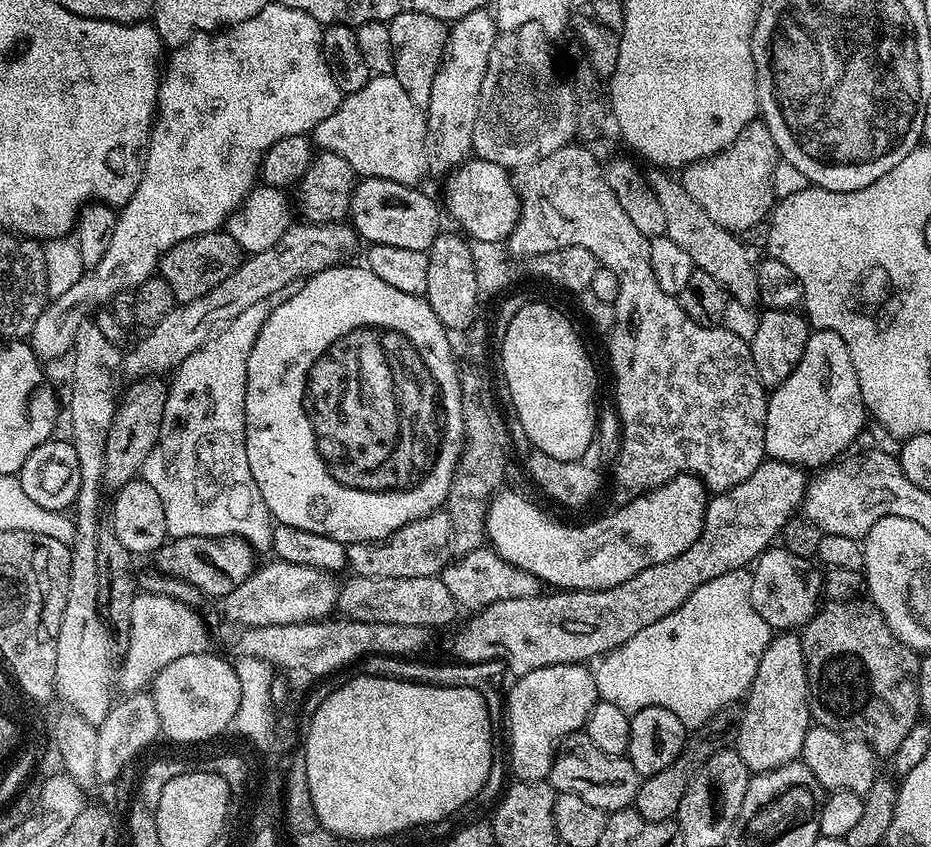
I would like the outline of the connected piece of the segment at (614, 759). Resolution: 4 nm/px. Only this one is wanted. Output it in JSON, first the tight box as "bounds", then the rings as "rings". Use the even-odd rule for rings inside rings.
{"bounds":[547,734,641,814],"rings":[[[573,734],[560,741],[547,781],[557,793],[578,794],[578,798],[590,802],[590,806],[598,806],[603,812],[611,814],[633,807],[641,779],[627,755],[606,754],[590,742],[587,734]]]}

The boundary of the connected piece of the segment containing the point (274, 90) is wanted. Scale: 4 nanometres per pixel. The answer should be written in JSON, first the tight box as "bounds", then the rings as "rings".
{"bounds":[83,2,342,296],"rings":[[[269,2],[262,10],[258,10],[258,14],[254,14],[254,18],[243,20],[213,33],[198,32],[181,48],[175,49],[171,53],[172,57],[166,60],[166,67],[160,77],[160,93],[156,99],[157,109],[148,137],[144,171],[140,174],[138,190],[134,190],[127,204],[119,209],[113,241],[110,242],[105,257],[96,268],[91,269],[90,274],[83,278],[83,287],[88,287],[90,295],[96,296],[99,292],[105,292],[106,295],[112,296],[115,292],[122,291],[123,288],[129,288],[129,290],[139,288],[142,281],[157,271],[160,257],[166,250],[170,250],[170,246],[203,232],[217,231],[227,221],[229,215],[244,203],[244,199],[257,183],[260,160],[263,158],[264,152],[270,150],[270,146],[274,146],[274,142],[278,142],[282,138],[311,133],[312,129],[318,126],[318,122],[322,122],[322,118],[330,118],[330,114],[334,114],[334,110],[340,105],[342,93],[336,87],[334,78],[328,69],[328,63],[324,61],[324,51],[320,48],[321,31],[321,24],[309,12],[282,6],[279,2]]]}

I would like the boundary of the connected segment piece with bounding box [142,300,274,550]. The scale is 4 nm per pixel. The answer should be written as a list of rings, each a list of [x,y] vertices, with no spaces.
[[[267,300],[254,302],[254,306],[249,306],[242,314],[238,314],[238,318],[218,338],[206,342],[197,352],[186,357],[175,370],[172,382],[170,381],[160,437],[152,452],[145,458],[142,478],[158,492],[168,492],[166,526],[169,528],[171,524],[184,524],[184,536],[239,536],[241,540],[247,540],[253,549],[268,550],[272,547],[273,513],[268,509],[266,497],[254,482],[254,474],[250,474],[244,437],[248,359],[272,309],[273,305]]]

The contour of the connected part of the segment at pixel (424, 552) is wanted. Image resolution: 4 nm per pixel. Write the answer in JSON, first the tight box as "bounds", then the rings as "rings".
{"bounds":[347,510,452,578],"rings":[[[437,510],[394,530],[384,540],[347,545],[352,576],[366,578],[422,578],[440,574],[450,560],[452,523],[447,511]]]}

